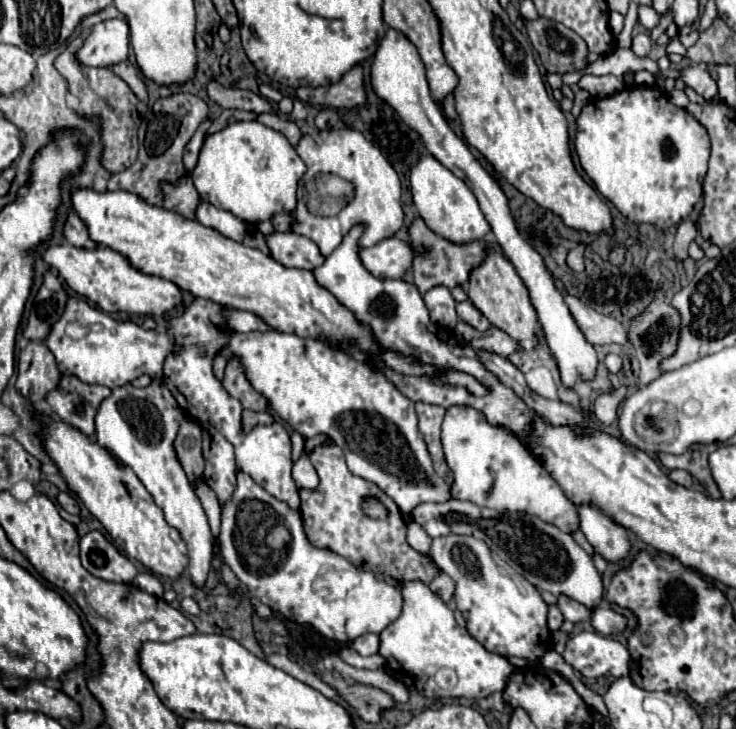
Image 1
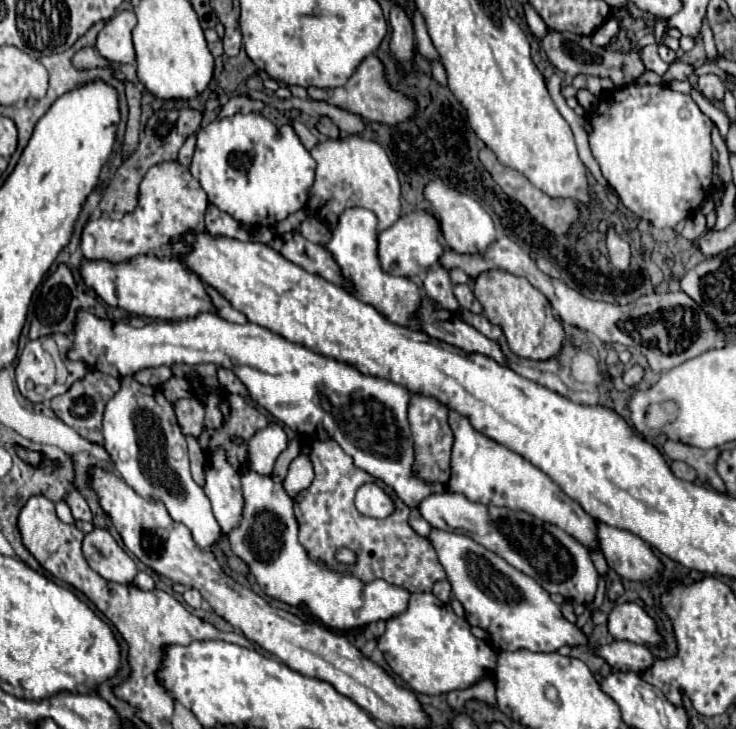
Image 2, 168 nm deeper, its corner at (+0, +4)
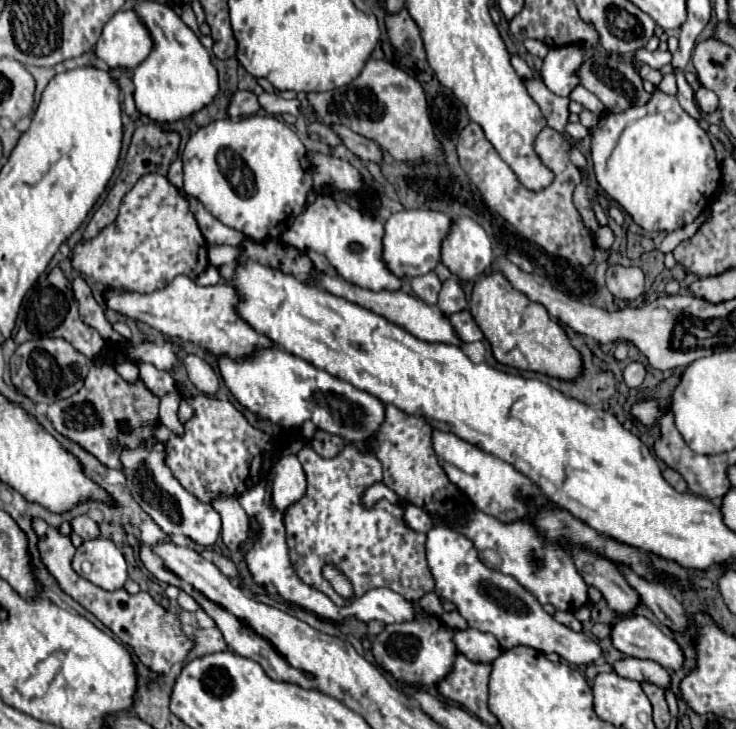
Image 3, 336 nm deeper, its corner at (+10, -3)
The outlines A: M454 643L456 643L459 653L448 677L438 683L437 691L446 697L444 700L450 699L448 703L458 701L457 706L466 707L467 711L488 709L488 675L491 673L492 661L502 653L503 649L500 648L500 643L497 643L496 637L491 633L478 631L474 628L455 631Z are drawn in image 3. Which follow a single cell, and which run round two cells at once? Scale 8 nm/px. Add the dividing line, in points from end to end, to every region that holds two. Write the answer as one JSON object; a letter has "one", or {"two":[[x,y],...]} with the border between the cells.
{"A":{"two":[[459,653],[464,654],[475,662],[490,664]]}}

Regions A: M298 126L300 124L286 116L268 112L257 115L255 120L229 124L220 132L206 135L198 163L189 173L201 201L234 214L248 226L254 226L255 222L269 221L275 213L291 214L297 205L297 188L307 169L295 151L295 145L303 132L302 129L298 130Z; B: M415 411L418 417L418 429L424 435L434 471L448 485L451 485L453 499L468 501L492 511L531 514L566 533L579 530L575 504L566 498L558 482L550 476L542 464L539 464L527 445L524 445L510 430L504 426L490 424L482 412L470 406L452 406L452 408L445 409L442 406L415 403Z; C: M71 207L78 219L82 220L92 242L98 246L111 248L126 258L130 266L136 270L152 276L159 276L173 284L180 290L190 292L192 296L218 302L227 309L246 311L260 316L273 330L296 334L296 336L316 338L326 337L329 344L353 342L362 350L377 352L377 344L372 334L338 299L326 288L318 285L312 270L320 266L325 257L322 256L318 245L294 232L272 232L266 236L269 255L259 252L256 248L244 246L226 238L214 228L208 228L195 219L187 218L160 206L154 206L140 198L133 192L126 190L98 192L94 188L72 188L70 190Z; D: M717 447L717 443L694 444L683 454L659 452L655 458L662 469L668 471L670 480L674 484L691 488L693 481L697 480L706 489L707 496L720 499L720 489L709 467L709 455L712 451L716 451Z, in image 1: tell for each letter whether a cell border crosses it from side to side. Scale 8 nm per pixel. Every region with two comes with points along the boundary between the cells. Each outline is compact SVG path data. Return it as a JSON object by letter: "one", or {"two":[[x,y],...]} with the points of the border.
{"A":{"two":[[255,120],[279,131],[294,146]]},"B":{"two":[[446,409],[440,427],[440,442],[445,462],[453,477],[451,485]]},"C":{"two":[[269,255],[287,267],[297,267],[311,271]]},"D":{"two":[[667,470],[683,468],[694,479]]}}

